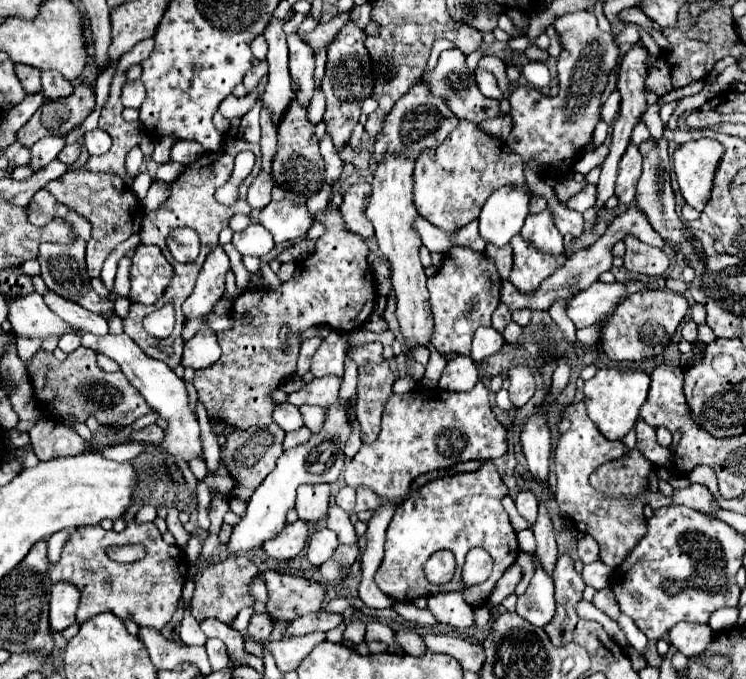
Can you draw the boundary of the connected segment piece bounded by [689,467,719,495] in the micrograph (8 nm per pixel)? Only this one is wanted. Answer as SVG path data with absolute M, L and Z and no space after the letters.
M695 467L691 473L689 473L689 479L691 483L699 483L699 485L705 485L713 495L719 491L717 489L717 477L713 473L713 469L705 469L705 467Z

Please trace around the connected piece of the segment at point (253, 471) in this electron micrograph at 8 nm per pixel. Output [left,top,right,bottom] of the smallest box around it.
[197,423,285,501]

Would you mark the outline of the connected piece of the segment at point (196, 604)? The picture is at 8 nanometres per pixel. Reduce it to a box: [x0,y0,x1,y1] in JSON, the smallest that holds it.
[191,555,261,621]

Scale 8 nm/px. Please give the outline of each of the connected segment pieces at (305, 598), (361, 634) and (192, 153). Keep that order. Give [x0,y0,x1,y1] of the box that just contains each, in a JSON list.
[[263,571,325,619],[343,621,365,645],[171,141,203,165]]

